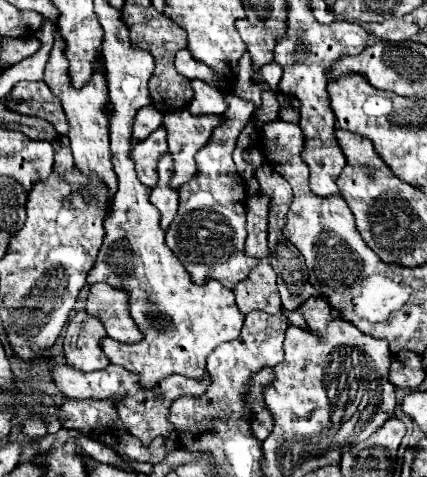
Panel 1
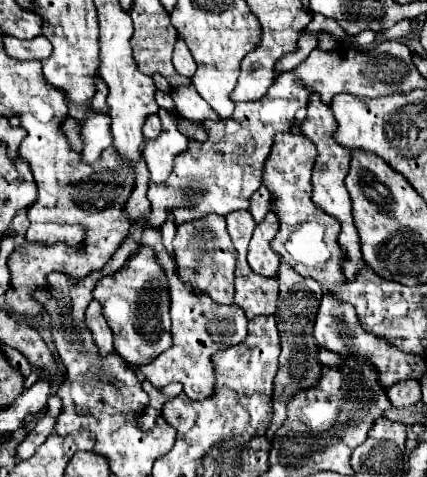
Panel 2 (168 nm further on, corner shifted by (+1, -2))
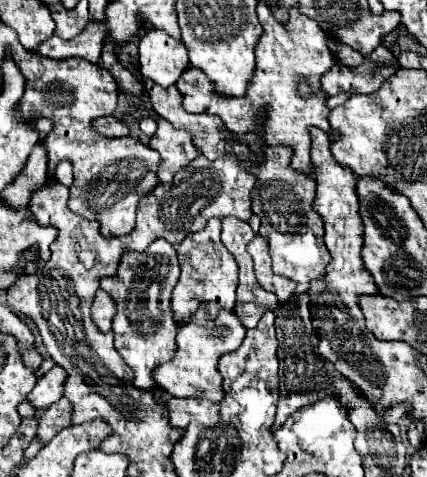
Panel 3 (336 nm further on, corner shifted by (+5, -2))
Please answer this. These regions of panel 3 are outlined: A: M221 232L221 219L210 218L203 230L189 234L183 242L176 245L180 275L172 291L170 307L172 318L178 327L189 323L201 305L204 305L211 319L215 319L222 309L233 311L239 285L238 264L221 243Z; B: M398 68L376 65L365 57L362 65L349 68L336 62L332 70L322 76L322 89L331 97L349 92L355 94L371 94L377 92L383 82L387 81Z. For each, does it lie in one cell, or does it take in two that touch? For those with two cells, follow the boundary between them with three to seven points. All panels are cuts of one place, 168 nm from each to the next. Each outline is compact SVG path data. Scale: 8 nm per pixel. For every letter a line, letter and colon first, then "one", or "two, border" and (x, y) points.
A: one
B: one

